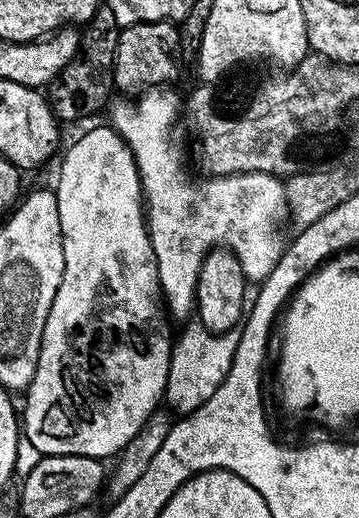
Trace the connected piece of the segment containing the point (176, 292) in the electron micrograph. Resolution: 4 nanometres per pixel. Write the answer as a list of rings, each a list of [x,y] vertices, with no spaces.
[[[169,86],[148,88],[134,104],[129,98],[114,99],[108,109],[108,123],[133,151],[133,161],[141,175],[149,241],[157,259],[164,303],[172,315],[174,312],[185,316],[194,311],[199,270],[205,256],[214,249],[224,246],[233,252],[246,281],[260,282],[268,278],[283,251],[281,223],[286,223],[289,203],[285,201],[284,183],[267,172],[192,180],[181,157],[181,132],[177,129],[183,100],[173,90]]]

